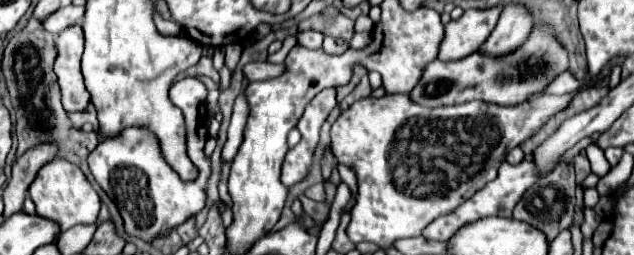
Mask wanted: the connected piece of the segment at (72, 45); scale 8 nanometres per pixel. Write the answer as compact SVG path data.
M65 33L55 37L57 59L55 75L63 95L63 107L67 113L83 111L91 103L91 95L83 85L81 75L81 55L83 55L83 37L65 37Z

